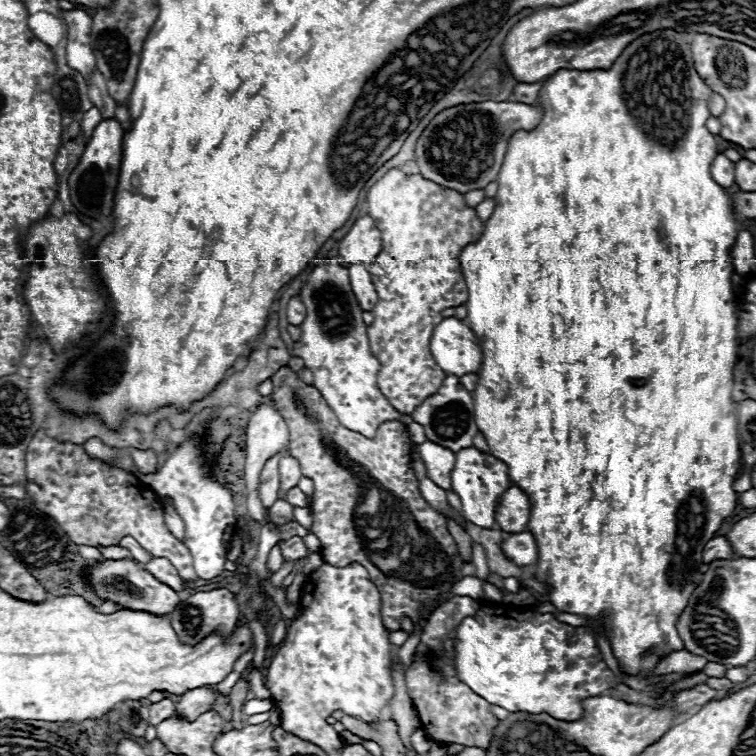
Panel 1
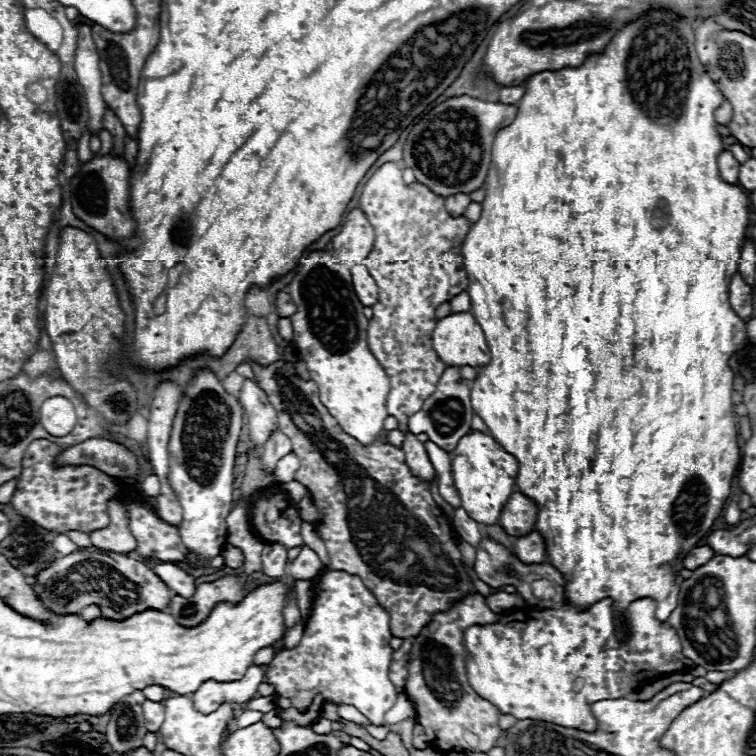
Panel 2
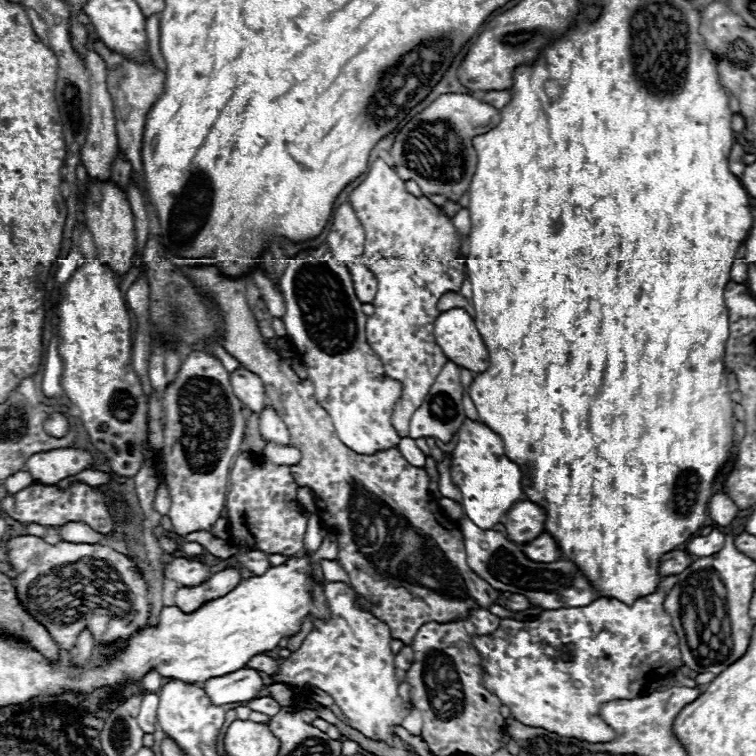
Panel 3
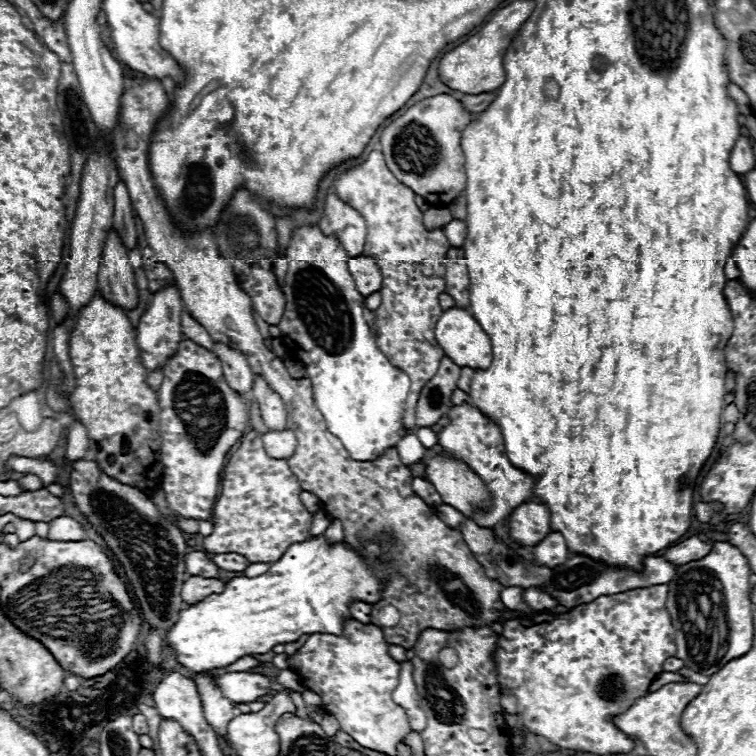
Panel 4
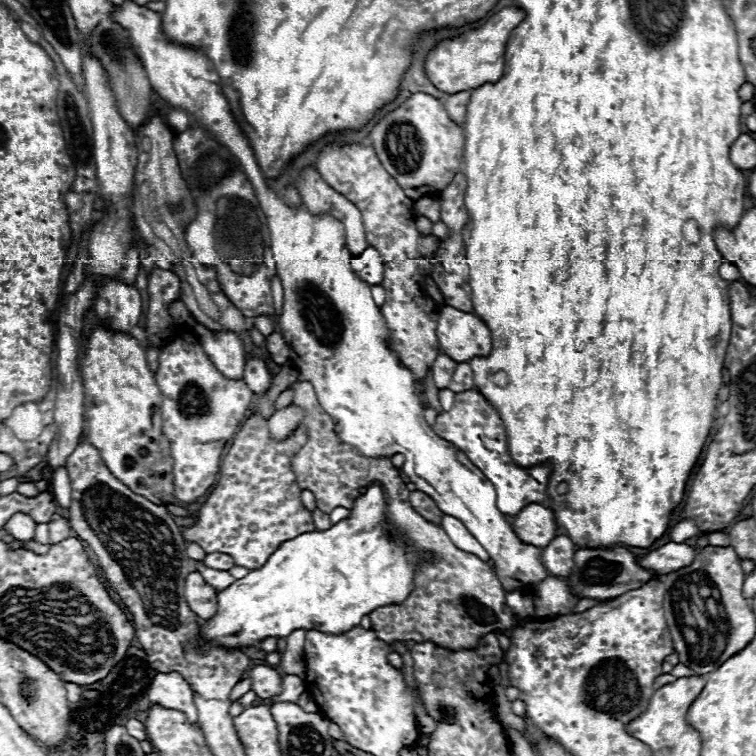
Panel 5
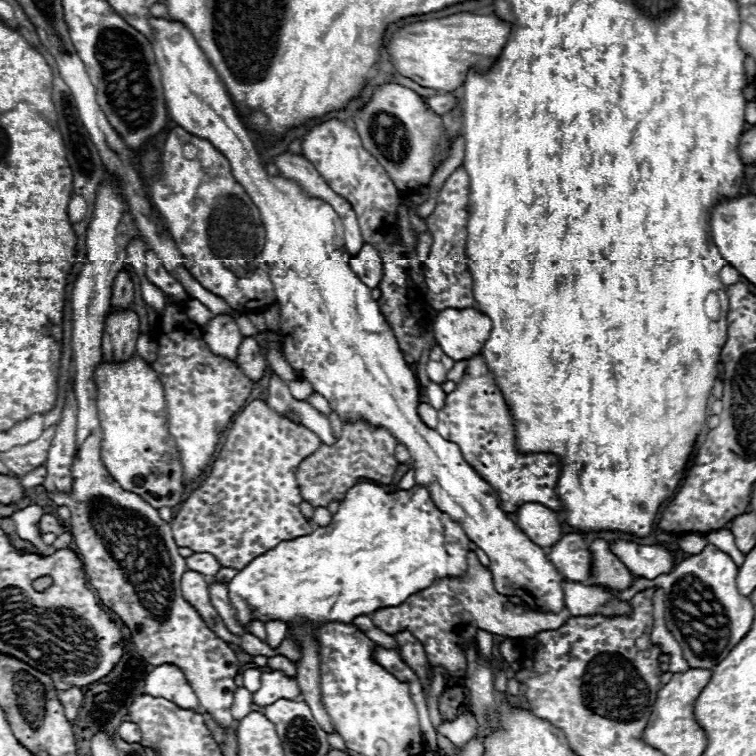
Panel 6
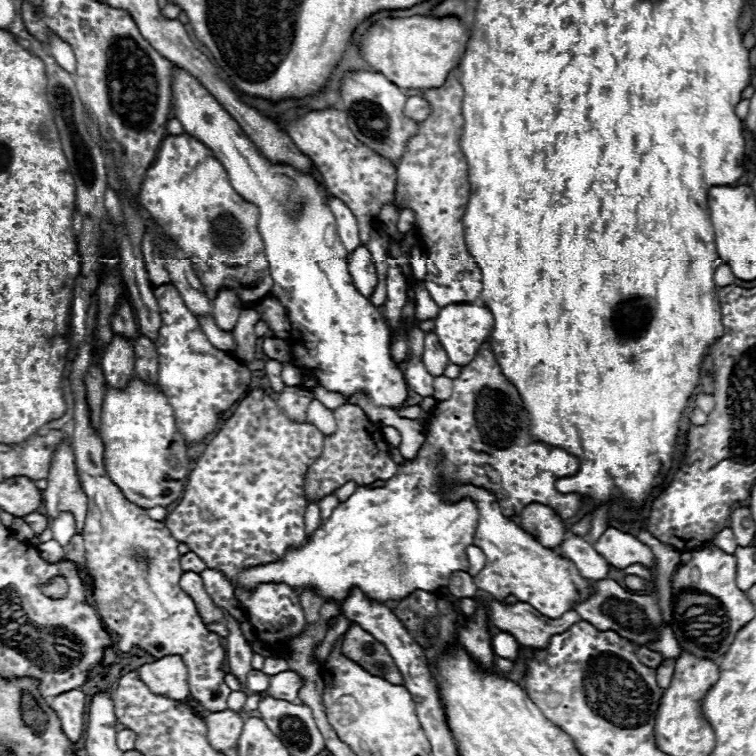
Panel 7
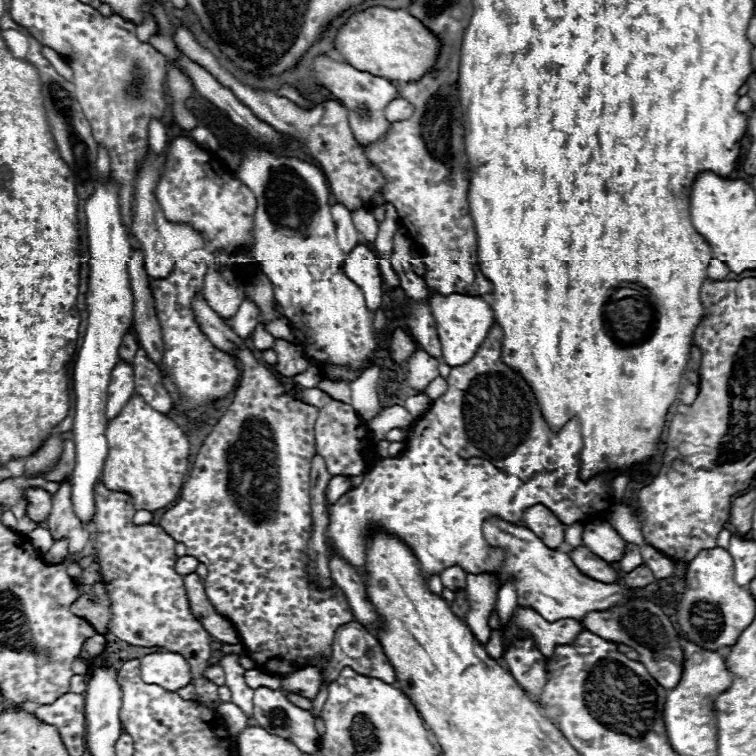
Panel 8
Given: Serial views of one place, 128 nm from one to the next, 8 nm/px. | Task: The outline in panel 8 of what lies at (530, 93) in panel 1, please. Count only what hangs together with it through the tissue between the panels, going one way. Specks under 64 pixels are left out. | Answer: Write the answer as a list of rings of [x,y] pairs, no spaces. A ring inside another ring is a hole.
[[[394,98],[386,108],[384,108],[384,118],[388,118],[388,122],[398,122],[398,120],[406,120],[410,118],[414,112],[412,104],[404,98]]]

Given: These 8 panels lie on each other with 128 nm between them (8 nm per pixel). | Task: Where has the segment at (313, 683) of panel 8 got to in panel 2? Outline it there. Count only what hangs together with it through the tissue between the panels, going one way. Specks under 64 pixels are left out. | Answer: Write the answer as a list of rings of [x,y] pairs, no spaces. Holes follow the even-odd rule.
[[[252,664],[240,680],[204,682],[204,686],[200,686],[200,690],[196,690],[196,694],[192,694],[194,706],[200,712],[208,714],[208,712],[214,712],[224,702],[244,704],[244,702],[254,698],[256,690],[262,682],[264,682],[264,670],[260,666]]]

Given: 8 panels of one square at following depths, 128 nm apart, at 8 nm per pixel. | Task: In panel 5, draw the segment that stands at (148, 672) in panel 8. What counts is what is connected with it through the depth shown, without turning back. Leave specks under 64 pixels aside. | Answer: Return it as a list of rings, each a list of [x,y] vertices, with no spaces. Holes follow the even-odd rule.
[[[158,672],[156,678],[152,678],[150,682],[148,698],[150,702],[156,702],[164,708],[184,712],[190,722],[198,720],[194,692],[178,672]]]

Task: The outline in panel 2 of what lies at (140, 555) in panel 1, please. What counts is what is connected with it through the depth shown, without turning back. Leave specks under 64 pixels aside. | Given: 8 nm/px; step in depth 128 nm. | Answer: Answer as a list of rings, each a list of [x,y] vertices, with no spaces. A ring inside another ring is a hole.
[[[110,500],[107,508],[108,513],[112,513],[110,526],[88,534],[90,542],[102,550],[112,550],[112,552],[120,552],[120,554],[134,552],[136,540],[132,538],[132,532],[128,528],[128,510],[115,500]]]

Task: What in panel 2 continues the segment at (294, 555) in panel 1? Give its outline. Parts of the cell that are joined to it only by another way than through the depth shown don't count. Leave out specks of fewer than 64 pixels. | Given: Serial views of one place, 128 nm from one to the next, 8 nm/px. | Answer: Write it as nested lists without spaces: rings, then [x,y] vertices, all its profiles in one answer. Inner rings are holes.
[[[266,544],[262,550],[262,572],[270,578],[280,578],[286,566],[286,548],[280,544]]]

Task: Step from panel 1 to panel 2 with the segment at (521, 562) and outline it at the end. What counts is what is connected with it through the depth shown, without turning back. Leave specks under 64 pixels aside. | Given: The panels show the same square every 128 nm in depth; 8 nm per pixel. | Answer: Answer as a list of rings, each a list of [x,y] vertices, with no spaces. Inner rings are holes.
[[[532,532],[528,536],[518,538],[514,544],[514,554],[526,564],[544,562],[546,550],[544,550],[544,538],[540,538],[540,532]]]

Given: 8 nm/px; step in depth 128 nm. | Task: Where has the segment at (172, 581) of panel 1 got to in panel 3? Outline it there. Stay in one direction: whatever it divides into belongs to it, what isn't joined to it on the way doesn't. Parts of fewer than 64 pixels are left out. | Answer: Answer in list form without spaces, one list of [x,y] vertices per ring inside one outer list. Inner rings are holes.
[[[174,558],[168,564],[166,578],[182,586],[198,586],[200,582],[210,578],[210,566],[206,560],[198,558]]]

